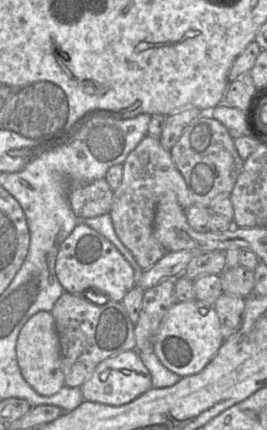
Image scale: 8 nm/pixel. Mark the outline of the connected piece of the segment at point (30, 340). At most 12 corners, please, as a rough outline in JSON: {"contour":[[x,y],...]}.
{"contour":[[39,311],[18,335],[22,376],[38,394],[65,385],[51,312]]}

